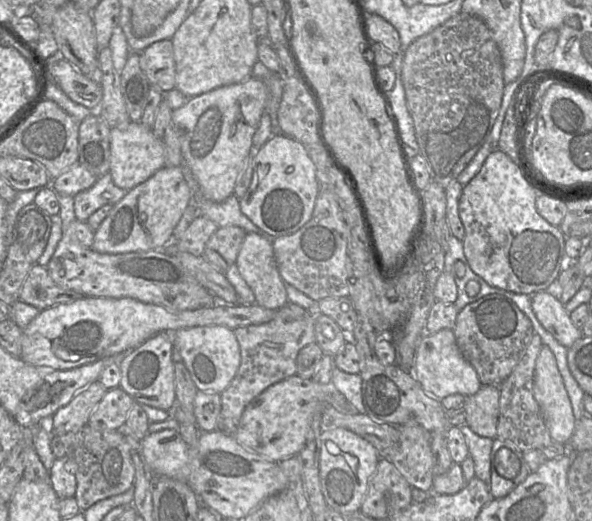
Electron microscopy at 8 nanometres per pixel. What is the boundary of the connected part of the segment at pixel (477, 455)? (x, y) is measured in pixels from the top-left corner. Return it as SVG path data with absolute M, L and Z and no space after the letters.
M467 425L456 426L464 435L469 456L473 459L475 476L485 482L491 491L491 463L490 455L494 439L480 437Z

